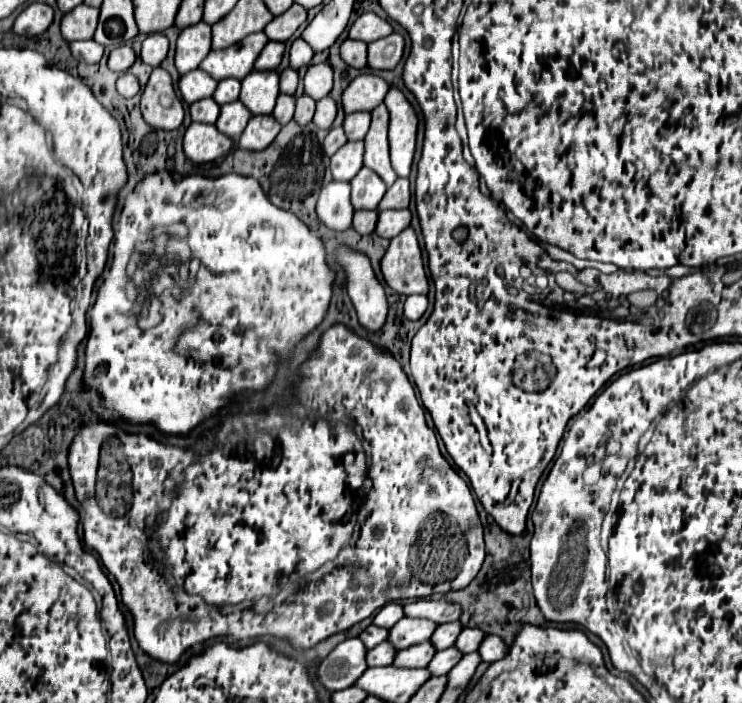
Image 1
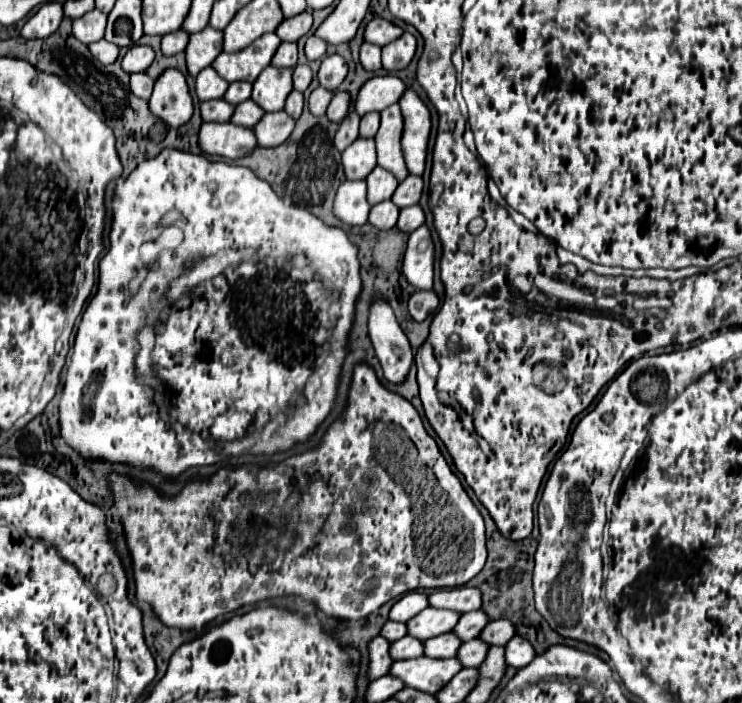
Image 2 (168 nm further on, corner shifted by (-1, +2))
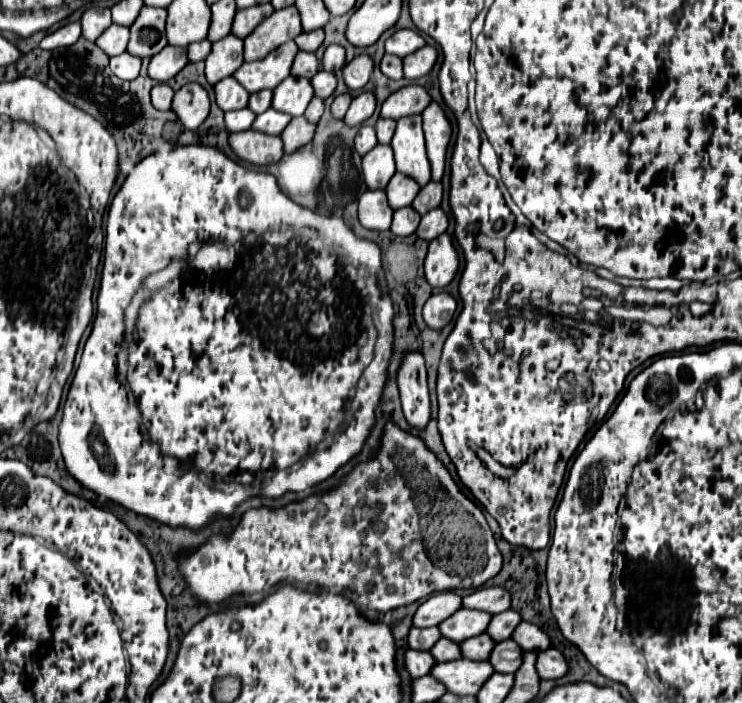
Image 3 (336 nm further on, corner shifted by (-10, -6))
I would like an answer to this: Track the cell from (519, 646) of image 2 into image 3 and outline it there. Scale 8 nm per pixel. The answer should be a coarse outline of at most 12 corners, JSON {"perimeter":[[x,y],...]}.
{"perimeter":[[554,647],[540,651],[536,671],[542,679],[558,679],[568,671]]}

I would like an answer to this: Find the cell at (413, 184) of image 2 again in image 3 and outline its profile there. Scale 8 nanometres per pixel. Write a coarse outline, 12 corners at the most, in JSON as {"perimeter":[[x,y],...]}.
{"perimeter":[[436,181],[420,189],[412,201],[420,215],[438,207],[442,185]]}

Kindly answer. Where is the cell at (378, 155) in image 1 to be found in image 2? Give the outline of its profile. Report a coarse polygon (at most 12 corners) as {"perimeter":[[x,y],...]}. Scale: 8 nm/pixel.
{"perimeter":[[395,103],[381,111],[377,163],[399,181],[409,175],[401,151],[403,115]]}

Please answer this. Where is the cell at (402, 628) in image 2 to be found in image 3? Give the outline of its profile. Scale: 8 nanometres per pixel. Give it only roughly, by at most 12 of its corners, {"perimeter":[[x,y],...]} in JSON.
{"perimeter":[[436,627],[408,633],[410,649],[428,651],[438,639]]}

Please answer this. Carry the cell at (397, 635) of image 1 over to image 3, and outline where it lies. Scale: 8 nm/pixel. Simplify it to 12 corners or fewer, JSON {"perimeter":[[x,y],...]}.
{"perimeter":[[458,609],[438,625],[460,643],[484,633],[490,613]]}

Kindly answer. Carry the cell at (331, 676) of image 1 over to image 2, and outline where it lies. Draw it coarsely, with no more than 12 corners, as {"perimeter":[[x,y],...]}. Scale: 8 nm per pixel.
{"perimeter":[[381,635],[371,641],[369,679],[387,675],[391,643]]}

